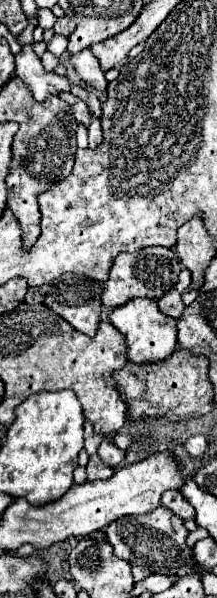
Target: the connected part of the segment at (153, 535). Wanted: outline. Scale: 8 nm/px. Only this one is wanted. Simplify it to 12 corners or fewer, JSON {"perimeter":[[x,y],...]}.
{"perimeter":[[158,507],[106,527],[114,555],[152,573],[194,569],[180,517]]}

